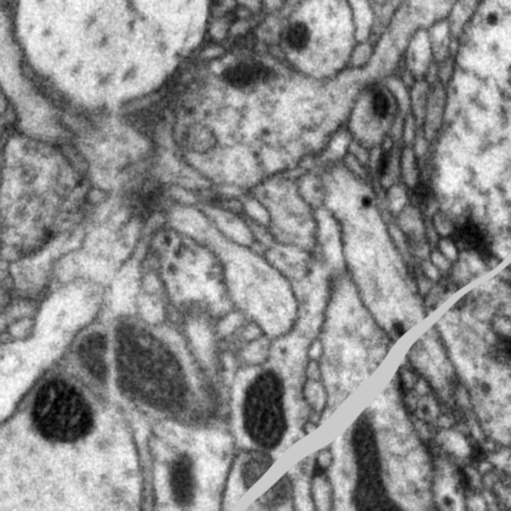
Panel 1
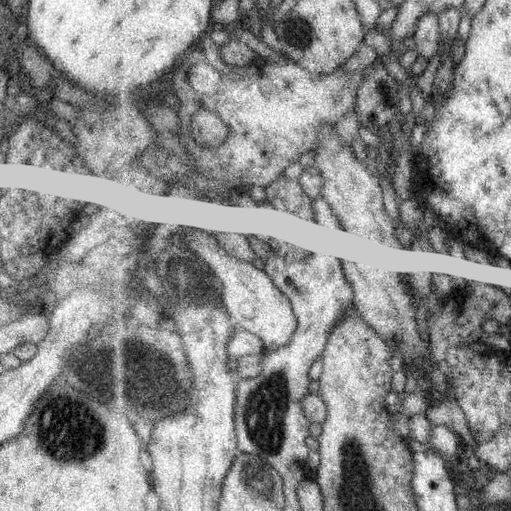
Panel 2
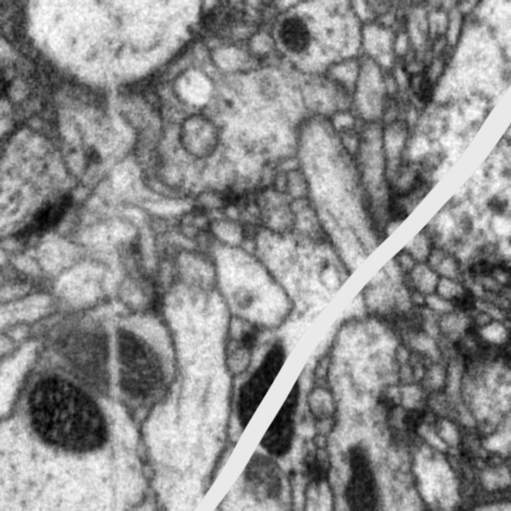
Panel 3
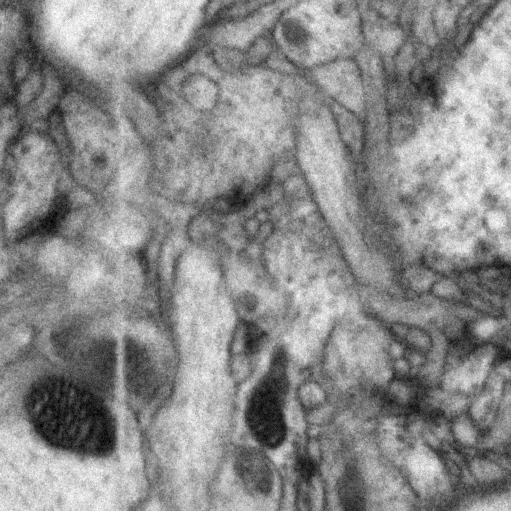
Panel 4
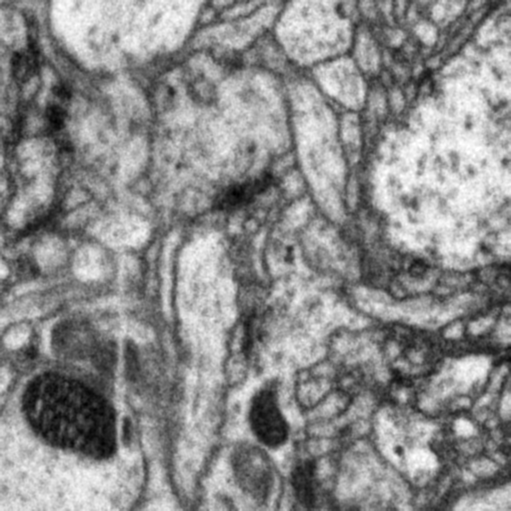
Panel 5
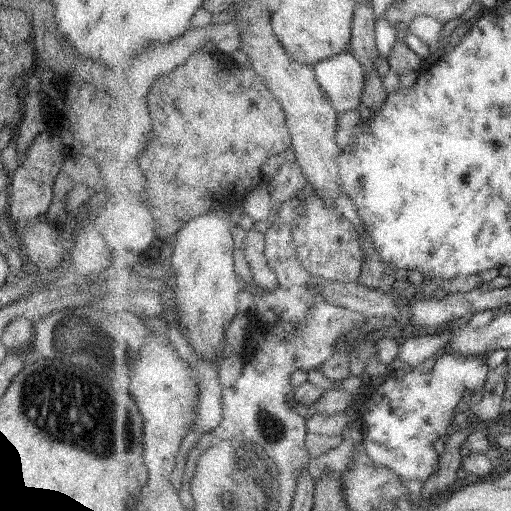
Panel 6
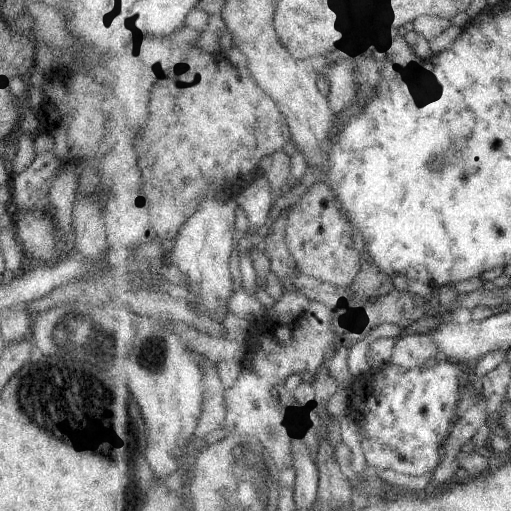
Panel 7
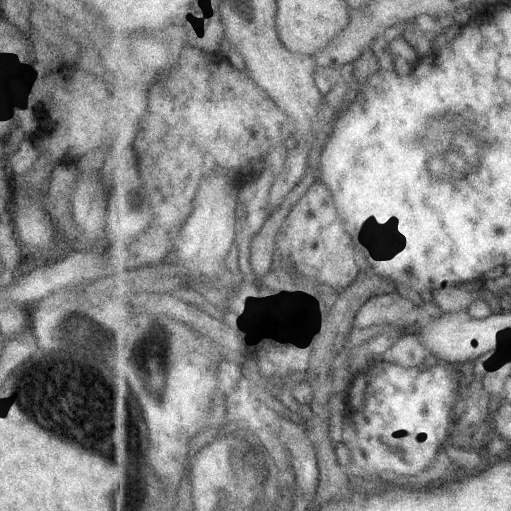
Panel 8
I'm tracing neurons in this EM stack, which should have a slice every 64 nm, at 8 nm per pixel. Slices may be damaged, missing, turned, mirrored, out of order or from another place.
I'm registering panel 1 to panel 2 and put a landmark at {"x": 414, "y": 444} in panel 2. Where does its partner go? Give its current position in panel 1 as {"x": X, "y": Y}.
{"x": 426, "y": 445}

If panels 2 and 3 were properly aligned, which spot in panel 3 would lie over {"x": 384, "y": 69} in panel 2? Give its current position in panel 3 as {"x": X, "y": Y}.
{"x": 379, "y": 75}

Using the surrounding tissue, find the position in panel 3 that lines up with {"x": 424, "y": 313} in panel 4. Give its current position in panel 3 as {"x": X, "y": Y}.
{"x": 428, "y": 316}

